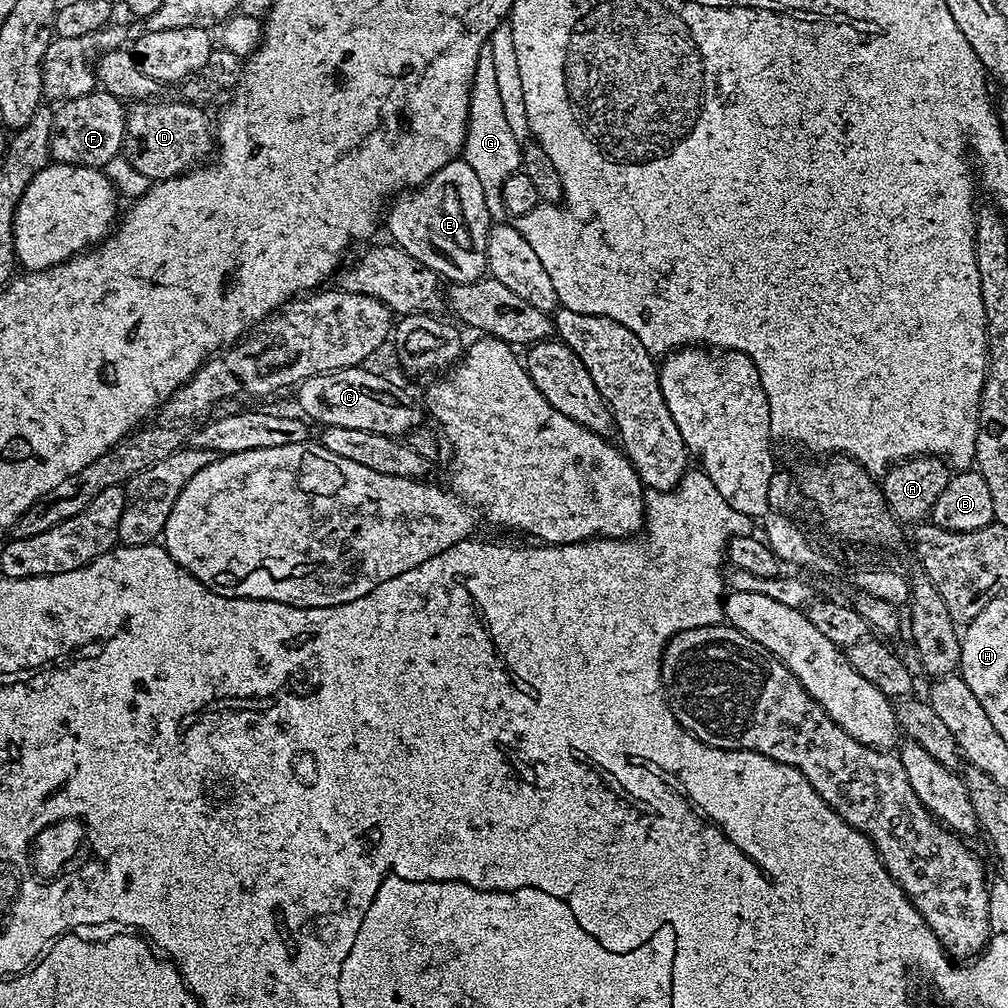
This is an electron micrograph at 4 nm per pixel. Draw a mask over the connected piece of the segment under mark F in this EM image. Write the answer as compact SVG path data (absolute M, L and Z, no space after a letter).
M97 90L90 94L82 94L73 100L63 101L55 109L52 118L52 150L50 153L53 161L100 168L110 158L121 155L125 144L126 108L121 97L114 93Z

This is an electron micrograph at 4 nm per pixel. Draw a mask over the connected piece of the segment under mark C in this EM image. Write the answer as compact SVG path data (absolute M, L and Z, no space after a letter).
M368 366L314 374L301 380L295 392L299 411L309 421L321 420L324 426L354 426L354 430L404 438L426 420L425 409L417 397L416 401L402 385L371 372Z

